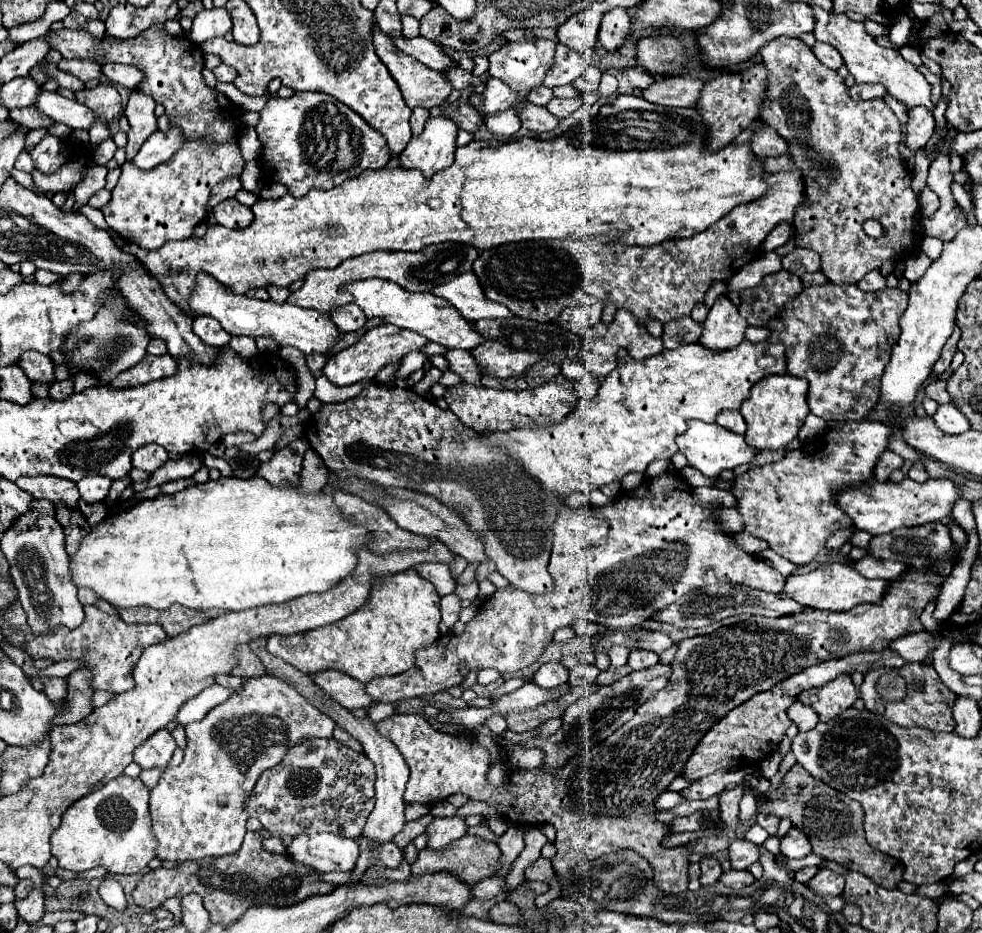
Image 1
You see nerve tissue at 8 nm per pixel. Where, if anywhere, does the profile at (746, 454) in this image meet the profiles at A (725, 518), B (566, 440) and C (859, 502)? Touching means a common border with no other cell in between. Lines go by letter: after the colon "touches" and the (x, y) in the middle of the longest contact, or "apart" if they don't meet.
A: apart
B: touches (686, 429)
C: apart

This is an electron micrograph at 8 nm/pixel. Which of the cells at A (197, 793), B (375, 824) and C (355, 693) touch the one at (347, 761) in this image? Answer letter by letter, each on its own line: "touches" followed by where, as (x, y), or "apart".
A: touches (279, 762)
B: touches (374, 789)
C: apart

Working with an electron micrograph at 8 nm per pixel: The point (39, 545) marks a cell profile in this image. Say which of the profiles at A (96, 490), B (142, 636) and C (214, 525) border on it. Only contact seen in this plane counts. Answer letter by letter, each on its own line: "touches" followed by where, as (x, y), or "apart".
A: apart
B: touches (53, 628)
C: touches (71, 574)

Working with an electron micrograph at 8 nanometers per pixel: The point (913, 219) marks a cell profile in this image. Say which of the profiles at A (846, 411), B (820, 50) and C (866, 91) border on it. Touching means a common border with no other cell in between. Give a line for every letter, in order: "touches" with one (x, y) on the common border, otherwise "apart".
A: touches (840, 283)
B: touches (820, 61)
C: touches (861, 100)

